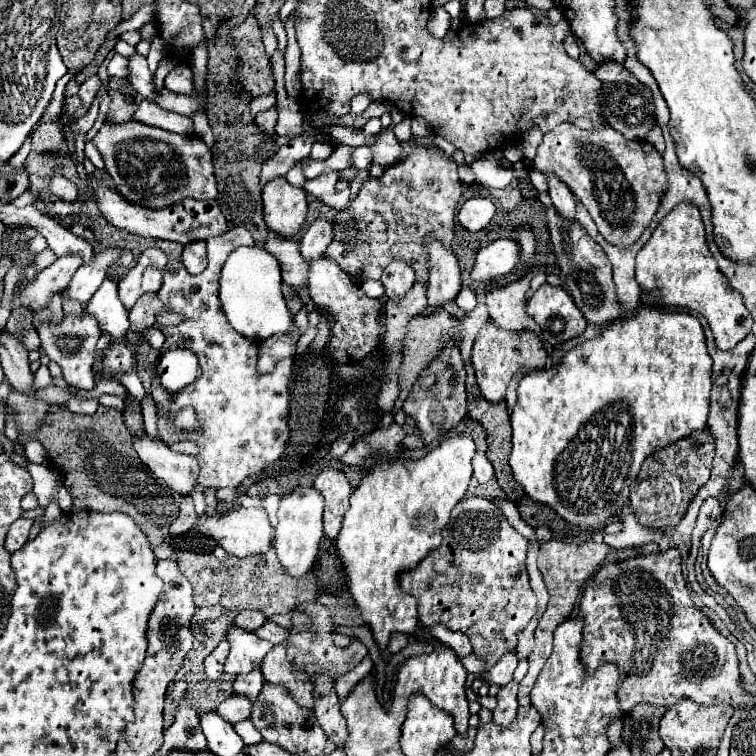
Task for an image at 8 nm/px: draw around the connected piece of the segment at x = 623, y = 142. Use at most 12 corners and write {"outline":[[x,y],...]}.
{"outline":[[561,123],[532,167],[554,173],[618,247],[666,193],[662,155],[608,125]]}

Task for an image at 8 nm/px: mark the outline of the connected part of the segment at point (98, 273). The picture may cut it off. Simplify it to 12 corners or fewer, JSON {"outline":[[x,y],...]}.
{"outline":[[116,249],[96,253],[74,273],[62,297],[86,305],[116,263]]}

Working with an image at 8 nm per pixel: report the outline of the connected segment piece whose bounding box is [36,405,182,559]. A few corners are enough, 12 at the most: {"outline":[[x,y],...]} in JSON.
{"outline":[[52,407],[36,439],[78,507],[134,517],[172,557],[182,495],[120,411]]}

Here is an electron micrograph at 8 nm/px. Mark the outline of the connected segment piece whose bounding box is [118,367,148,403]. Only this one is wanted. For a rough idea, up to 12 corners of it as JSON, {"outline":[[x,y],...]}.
{"outline":[[136,367],[118,381],[138,403],[148,397]]}

